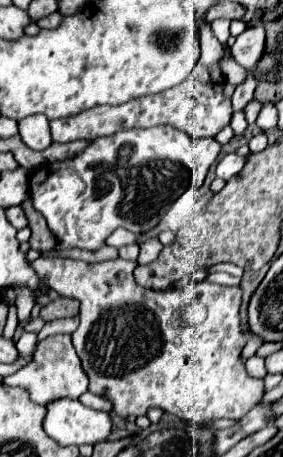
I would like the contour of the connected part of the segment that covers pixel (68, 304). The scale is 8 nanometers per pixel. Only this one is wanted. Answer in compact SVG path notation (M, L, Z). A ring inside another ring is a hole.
M57 298L41 308L41 318L45 322L57 320L57 318L73 318L79 314L79 302L73 298Z

